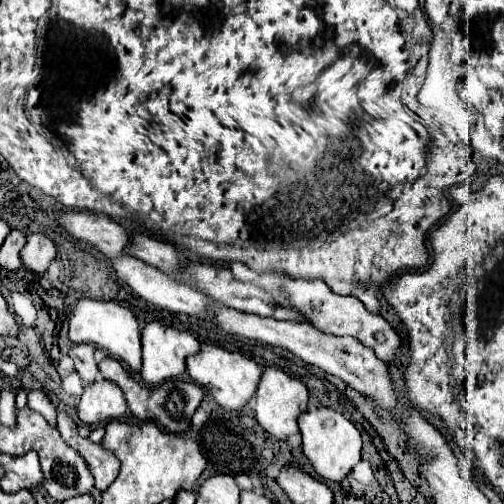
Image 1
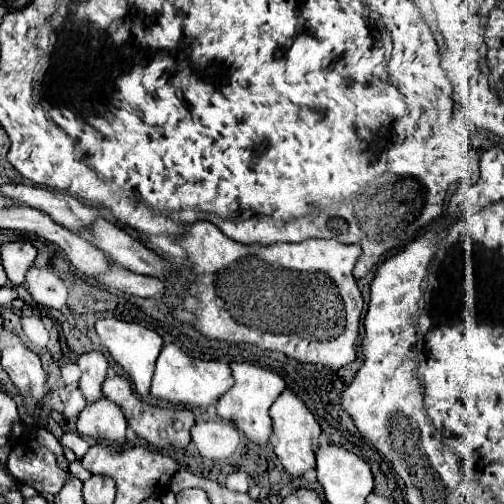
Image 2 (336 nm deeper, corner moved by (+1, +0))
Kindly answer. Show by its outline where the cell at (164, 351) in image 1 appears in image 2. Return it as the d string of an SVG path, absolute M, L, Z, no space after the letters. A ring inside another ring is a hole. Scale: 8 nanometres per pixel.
M165 343L159 357L157 367L151 383L151 395L157 399L171 401L175 405L189 405L191 409L201 407L207 409L215 405L215 401L233 385L233 377L229 371L229 365L223 361L201 361L195 357L189 357L179 345Z

